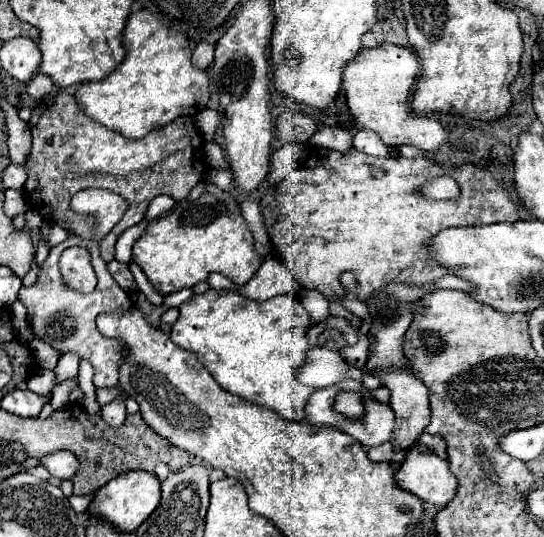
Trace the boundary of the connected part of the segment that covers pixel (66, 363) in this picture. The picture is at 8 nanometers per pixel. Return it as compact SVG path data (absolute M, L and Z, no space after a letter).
M61 354L59 364L55 366L55 384L61 384L65 380L77 380L79 374L79 358L75 354Z

